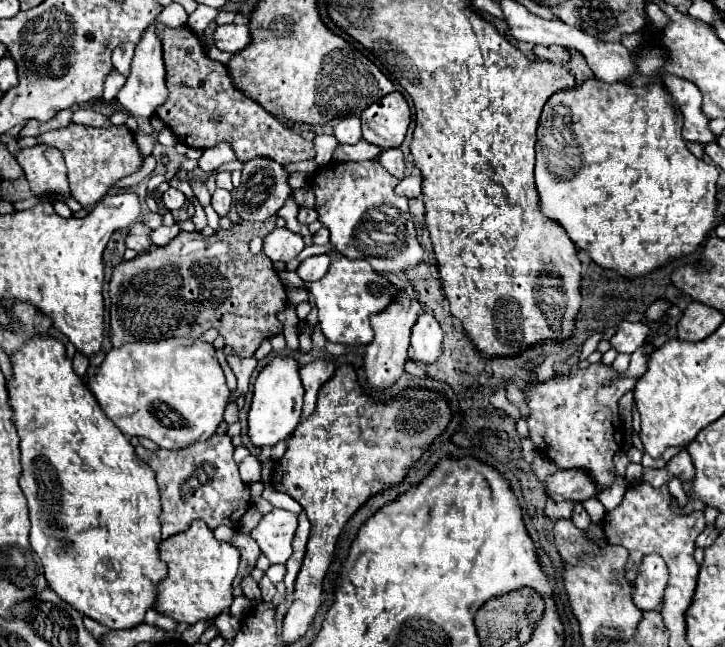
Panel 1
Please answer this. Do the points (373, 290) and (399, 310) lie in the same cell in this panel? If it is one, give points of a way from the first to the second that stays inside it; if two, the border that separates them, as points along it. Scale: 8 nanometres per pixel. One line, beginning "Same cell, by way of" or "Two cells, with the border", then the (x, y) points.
Two cells, with the border (362, 349), (373, 341), (374, 330), (370, 319), (375, 314), (380, 314), (391, 306), (395, 302), (395, 298), (400, 290)

